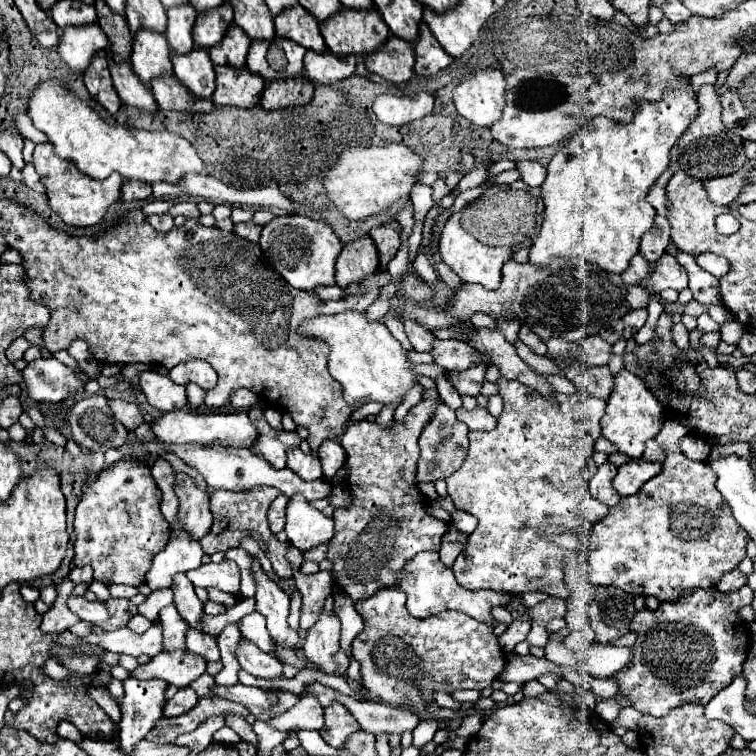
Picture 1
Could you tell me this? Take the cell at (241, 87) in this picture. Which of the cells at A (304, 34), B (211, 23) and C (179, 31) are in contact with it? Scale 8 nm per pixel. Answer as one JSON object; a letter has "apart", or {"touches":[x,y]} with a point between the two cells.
{"A":"apart","B":"apart","C":"apart"}

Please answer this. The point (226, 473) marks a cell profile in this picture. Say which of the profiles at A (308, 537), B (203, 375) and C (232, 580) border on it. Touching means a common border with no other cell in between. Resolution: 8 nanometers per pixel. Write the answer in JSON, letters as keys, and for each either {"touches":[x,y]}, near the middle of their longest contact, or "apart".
{"A":{"touches":[302,495]},"B":"apart","C":"apart"}

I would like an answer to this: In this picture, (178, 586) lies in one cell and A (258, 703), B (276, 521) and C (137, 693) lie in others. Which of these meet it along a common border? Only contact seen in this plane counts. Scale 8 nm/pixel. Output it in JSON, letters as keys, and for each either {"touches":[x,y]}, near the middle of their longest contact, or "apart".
{"A":"apart","B":"apart","C":"apart"}

